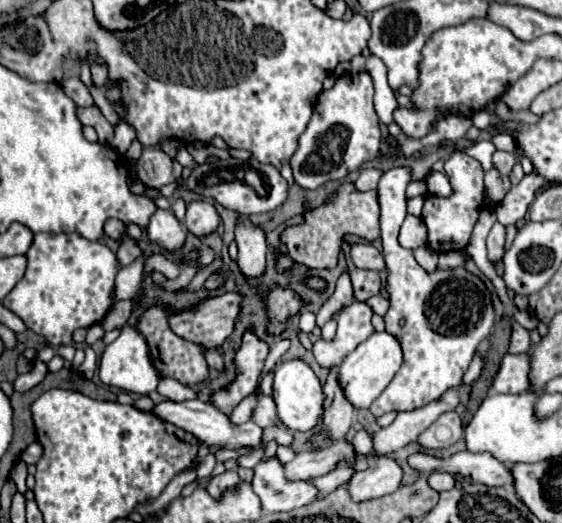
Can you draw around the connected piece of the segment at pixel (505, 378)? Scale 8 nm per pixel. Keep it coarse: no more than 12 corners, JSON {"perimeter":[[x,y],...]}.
{"perimeter":[[506,353],[492,381],[496,393],[528,389],[528,355]]}

